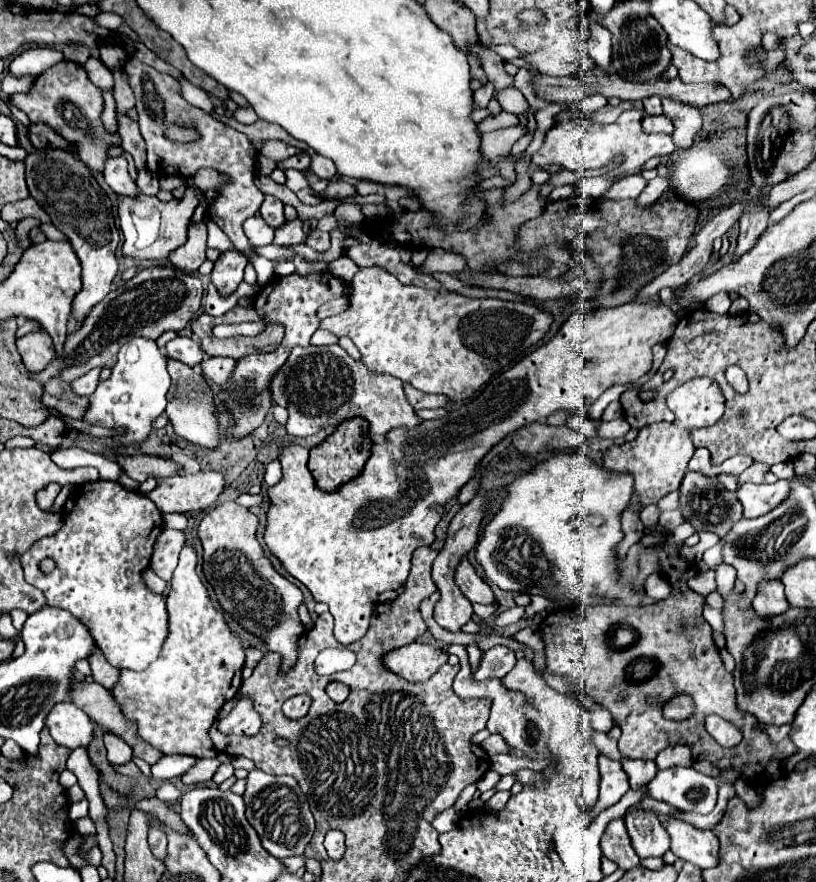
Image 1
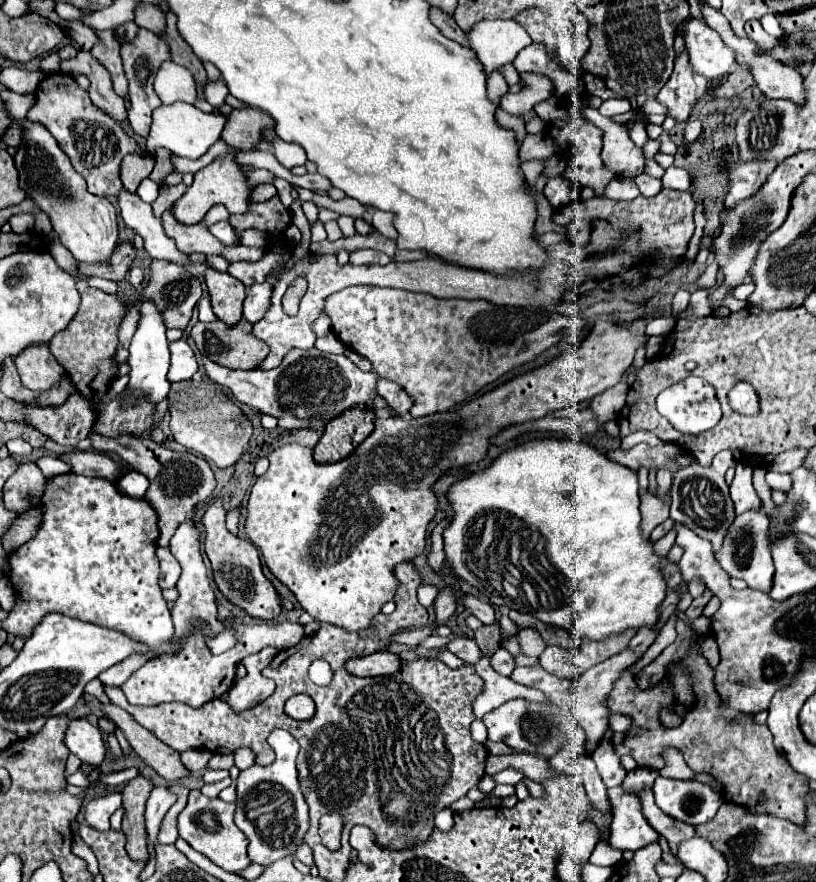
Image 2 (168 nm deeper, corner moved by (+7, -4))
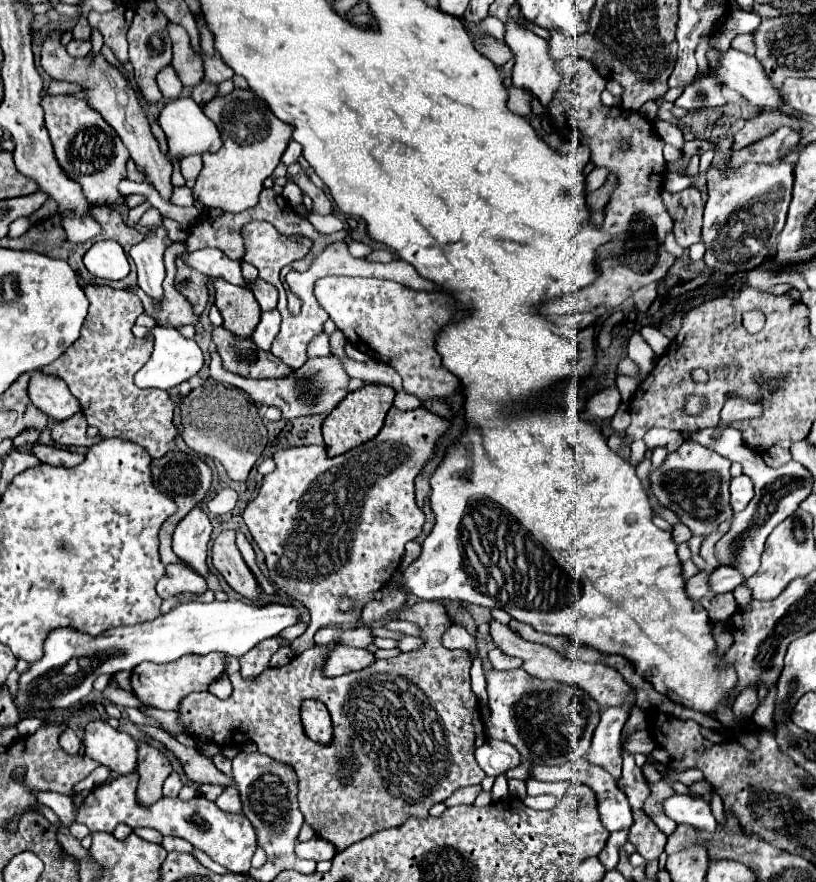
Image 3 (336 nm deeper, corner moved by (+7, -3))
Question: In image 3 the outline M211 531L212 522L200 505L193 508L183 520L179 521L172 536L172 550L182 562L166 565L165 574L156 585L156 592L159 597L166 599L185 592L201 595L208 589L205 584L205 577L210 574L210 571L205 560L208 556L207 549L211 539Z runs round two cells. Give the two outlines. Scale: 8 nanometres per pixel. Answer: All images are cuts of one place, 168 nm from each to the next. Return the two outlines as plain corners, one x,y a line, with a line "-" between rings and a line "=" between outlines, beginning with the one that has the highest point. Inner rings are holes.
200,505
193,508
177,524
172,536
172,550
182,563
205,578
210,574
207,562
208,544
211,539
212,522
=
182,562
171,563
166,565
165,574
156,585
156,592
162,599
185,592
201,595
208,589
205,583
205,578
188,565

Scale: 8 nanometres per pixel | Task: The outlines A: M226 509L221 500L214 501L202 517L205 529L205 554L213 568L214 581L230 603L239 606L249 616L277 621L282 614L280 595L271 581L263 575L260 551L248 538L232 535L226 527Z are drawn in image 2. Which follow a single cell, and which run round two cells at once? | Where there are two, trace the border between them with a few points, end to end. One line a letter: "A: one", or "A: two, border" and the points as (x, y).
A: one

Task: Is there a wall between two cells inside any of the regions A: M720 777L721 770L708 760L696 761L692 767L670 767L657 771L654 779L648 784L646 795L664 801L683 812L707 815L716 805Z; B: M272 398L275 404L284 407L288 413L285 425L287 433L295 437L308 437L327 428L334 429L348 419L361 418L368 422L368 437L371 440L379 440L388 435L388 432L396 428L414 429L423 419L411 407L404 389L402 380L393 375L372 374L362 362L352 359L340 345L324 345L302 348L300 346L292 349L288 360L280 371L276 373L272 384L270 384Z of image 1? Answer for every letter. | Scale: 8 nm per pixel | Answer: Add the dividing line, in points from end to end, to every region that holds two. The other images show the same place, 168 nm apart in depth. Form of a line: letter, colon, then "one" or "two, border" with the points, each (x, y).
A: two, border (691, 767), (712, 777), (719, 777)
B: one

